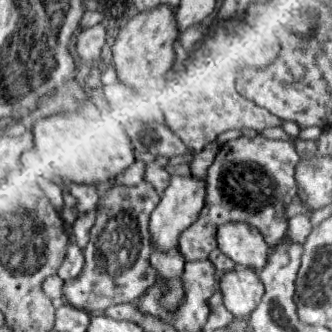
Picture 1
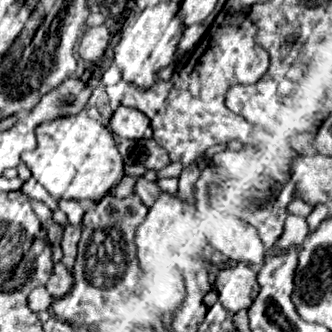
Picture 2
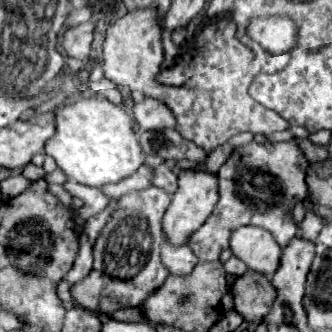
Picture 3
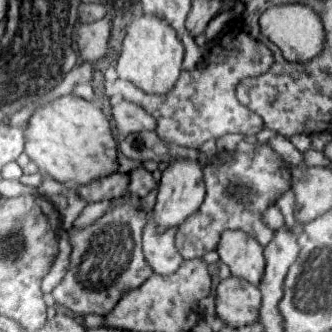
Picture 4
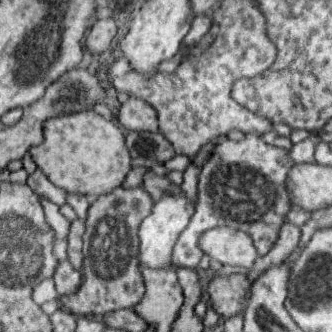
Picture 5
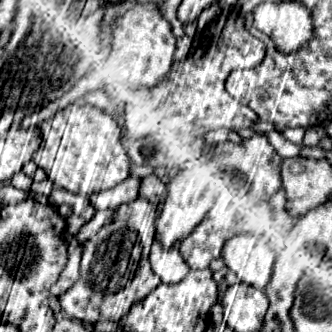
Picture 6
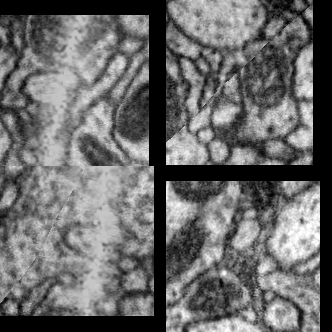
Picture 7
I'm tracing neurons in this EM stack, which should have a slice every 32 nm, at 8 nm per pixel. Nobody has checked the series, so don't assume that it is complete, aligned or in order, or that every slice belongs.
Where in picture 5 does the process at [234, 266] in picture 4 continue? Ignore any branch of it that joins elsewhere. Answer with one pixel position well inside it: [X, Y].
[232, 248]

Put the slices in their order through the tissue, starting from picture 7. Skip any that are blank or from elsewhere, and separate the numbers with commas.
7, 5, 2, 1, 3, 6, 4

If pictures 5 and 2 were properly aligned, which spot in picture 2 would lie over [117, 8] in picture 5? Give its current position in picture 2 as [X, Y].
[111, 15]

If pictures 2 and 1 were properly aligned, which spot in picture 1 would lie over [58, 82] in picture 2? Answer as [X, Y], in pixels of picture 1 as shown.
[56, 81]

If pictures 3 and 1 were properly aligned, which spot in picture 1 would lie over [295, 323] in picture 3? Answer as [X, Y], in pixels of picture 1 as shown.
[285, 320]

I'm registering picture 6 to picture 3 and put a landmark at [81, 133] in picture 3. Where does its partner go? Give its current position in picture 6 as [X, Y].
[71, 143]

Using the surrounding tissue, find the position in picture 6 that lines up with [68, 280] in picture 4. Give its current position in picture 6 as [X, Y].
[76, 287]

